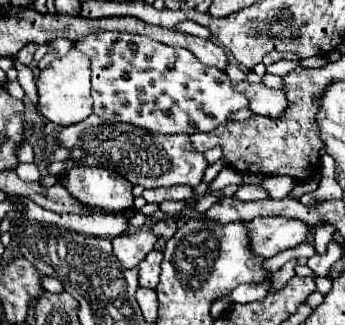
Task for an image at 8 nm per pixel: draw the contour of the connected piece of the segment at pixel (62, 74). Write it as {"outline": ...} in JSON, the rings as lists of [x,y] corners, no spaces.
{"outline":[[[72,48],[64,58],[54,60],[48,68],[44,68],[36,78],[36,88],[38,88],[38,112],[58,126],[82,122],[92,114],[90,60],[76,48]]]}

